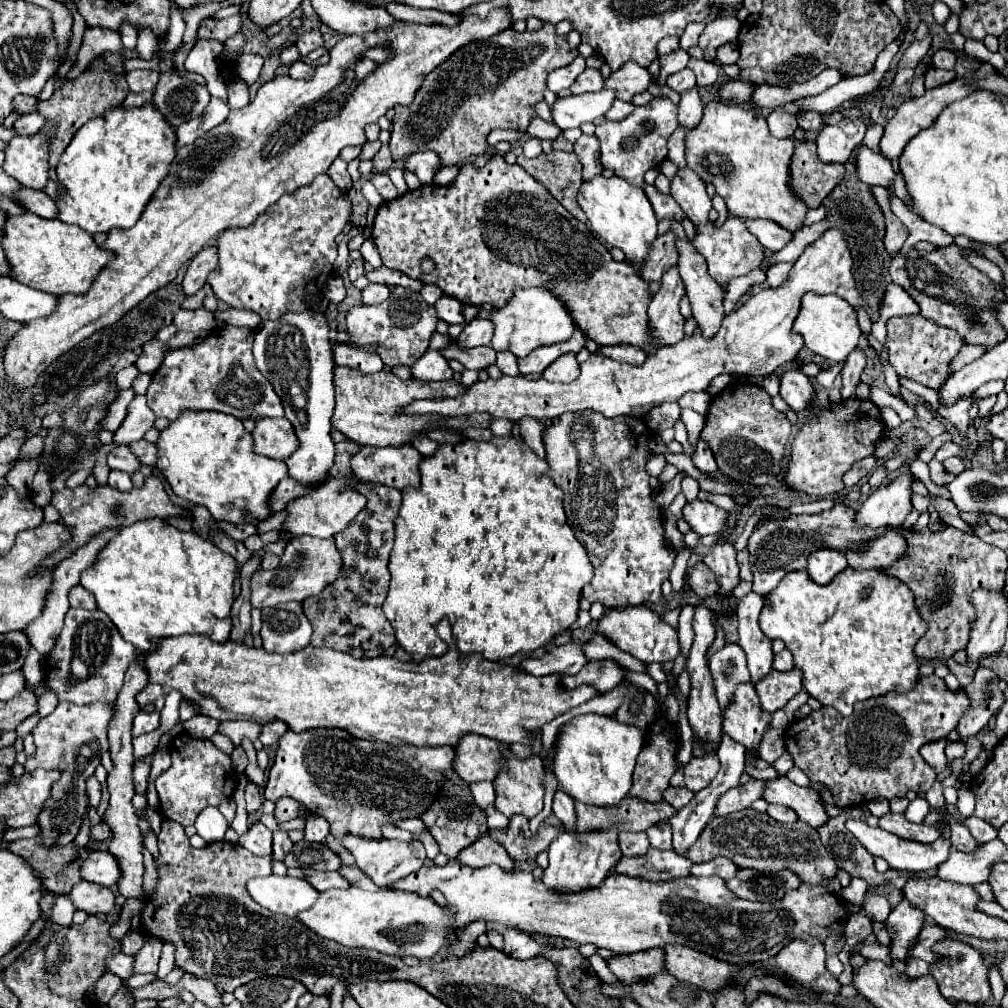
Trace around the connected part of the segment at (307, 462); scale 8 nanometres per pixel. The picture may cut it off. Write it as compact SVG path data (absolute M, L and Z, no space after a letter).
M305 310L301 314L287 312L275 322L259 322L255 328L253 356L259 372L273 384L273 390L283 402L285 418L293 424L299 448L287 458L289 476L305 486L319 486L327 480L335 458L335 444L331 440L331 414L335 406L333 396L333 356L329 340L329 322L321 312Z

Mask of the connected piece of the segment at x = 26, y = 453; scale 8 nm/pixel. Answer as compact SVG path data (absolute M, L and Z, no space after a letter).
M32 436L21 447L20 454L18 457L10 463L11 469L14 468L16 462L25 458L37 459L41 456L43 452L44 438L41 436Z

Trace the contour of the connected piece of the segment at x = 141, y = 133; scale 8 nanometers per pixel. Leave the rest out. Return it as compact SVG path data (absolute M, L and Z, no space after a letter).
M149 104L141 108L113 108L103 116L93 118L77 130L75 138L67 146L67 150L59 158L57 166L57 182L65 192L57 194L57 218L65 224L75 224L89 234L109 232L111 228L129 228L133 226L149 198L157 190L163 176L167 176L169 166L175 158L175 130L163 120L159 112L155 112Z

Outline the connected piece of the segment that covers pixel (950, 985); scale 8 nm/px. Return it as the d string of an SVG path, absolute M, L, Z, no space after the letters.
M947 936L943 942L937 942L937 946L933 946L935 954L939 956L939 960L935 964L931 964L931 976L937 980L939 992L947 998L947 1000L955 1000L955 1002L987 1002L991 996L991 988L989 988L989 980L987 980L987 972L989 968L983 964L983 958L977 950L973 950L969 944Z

